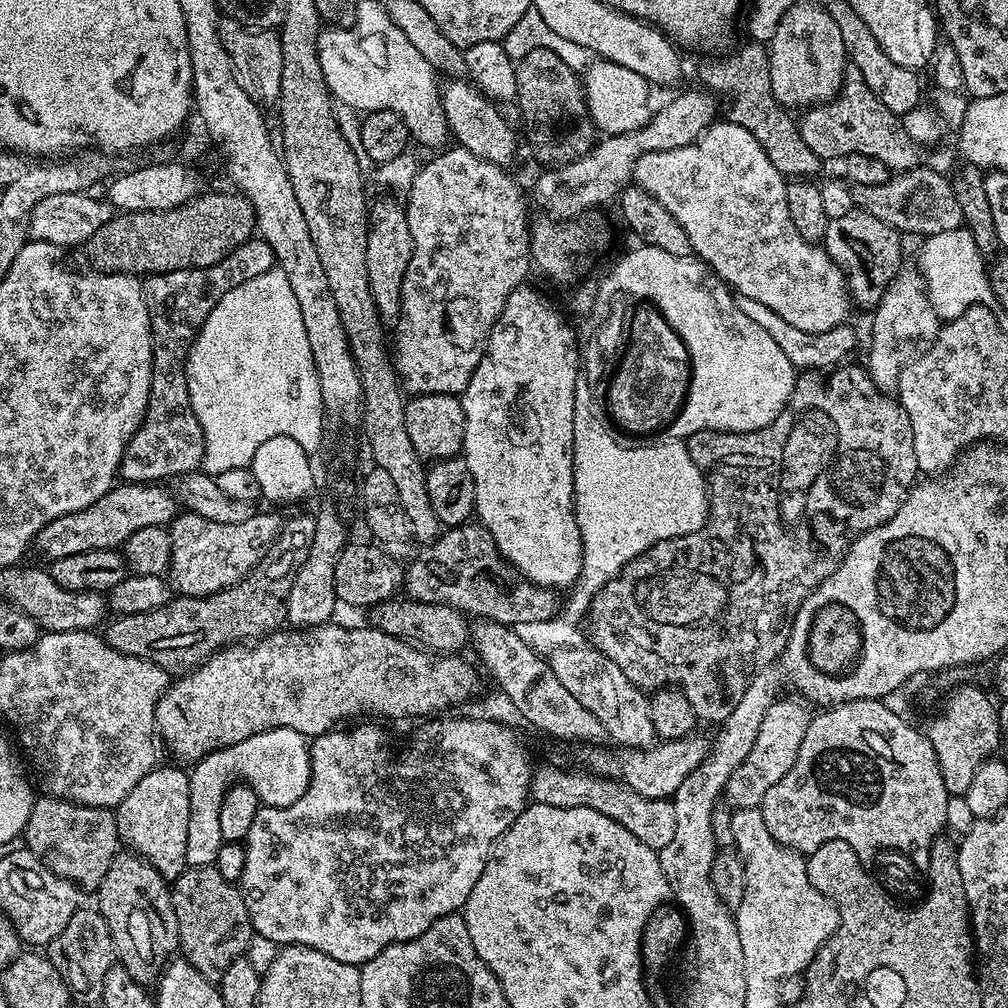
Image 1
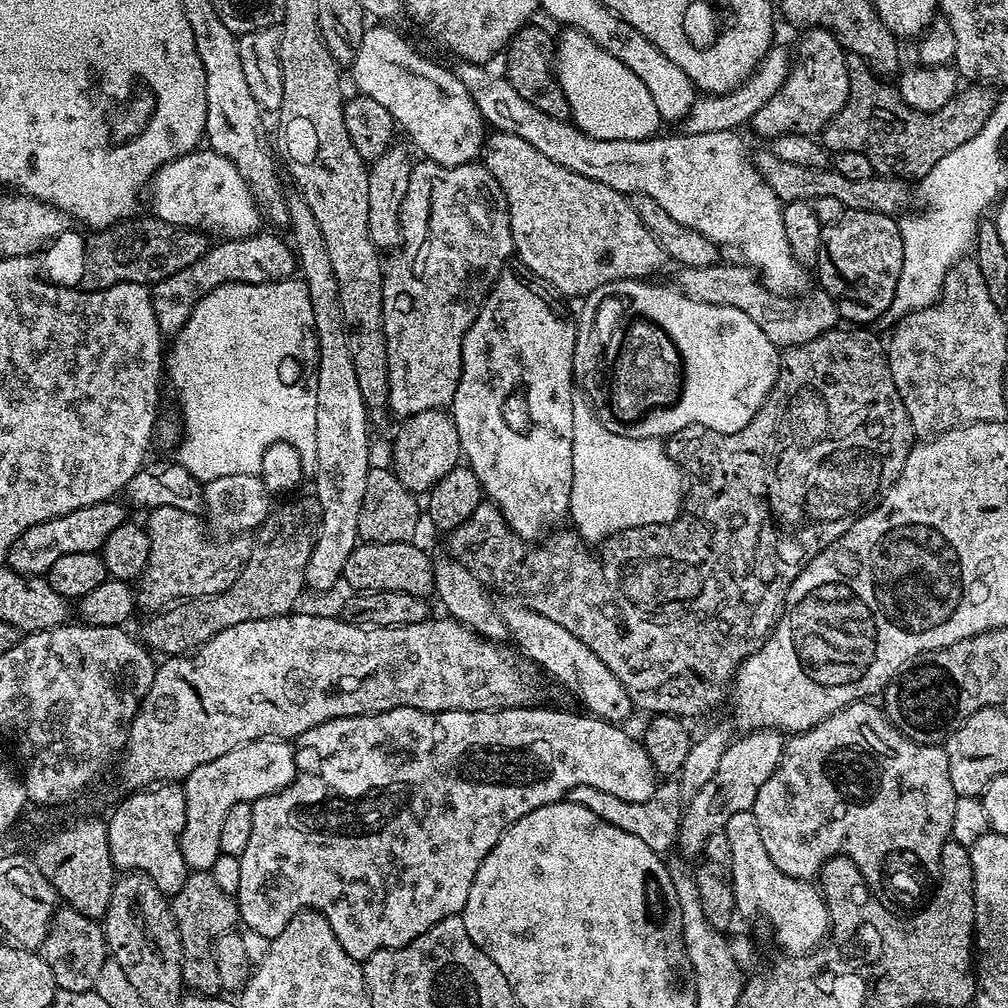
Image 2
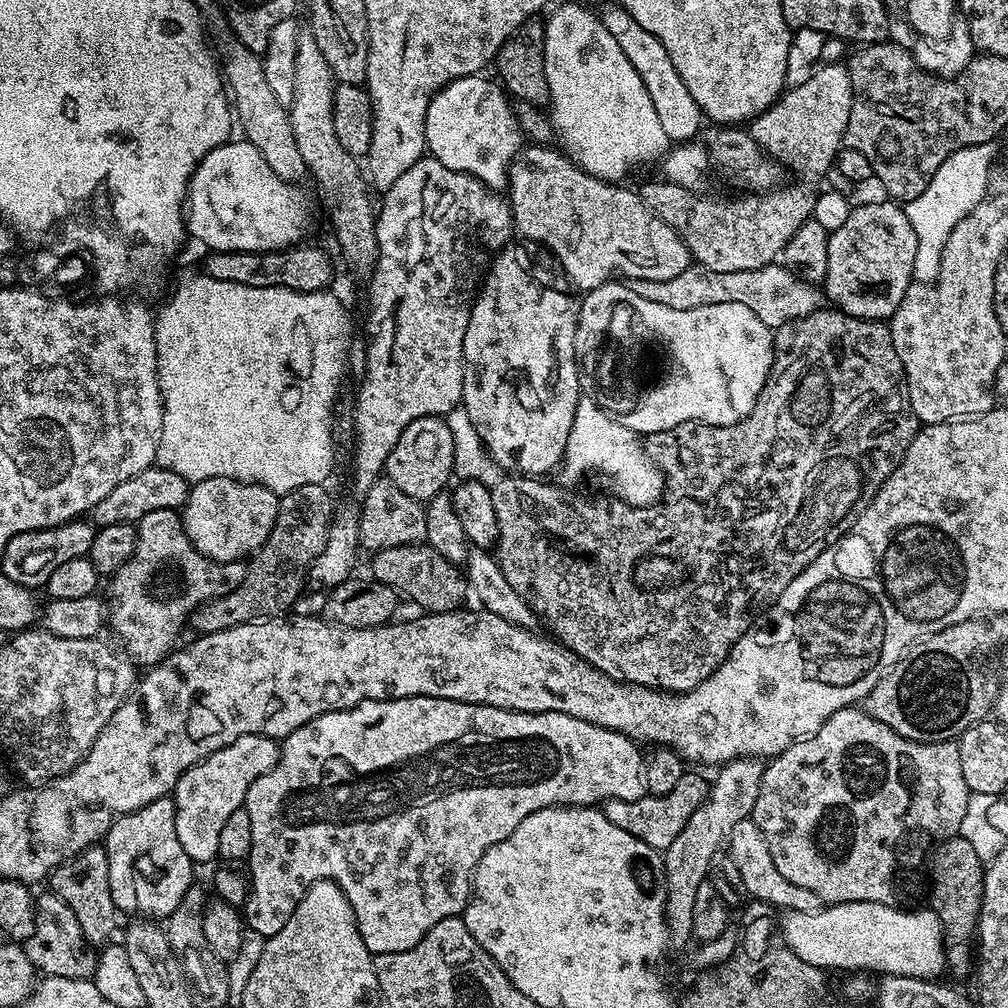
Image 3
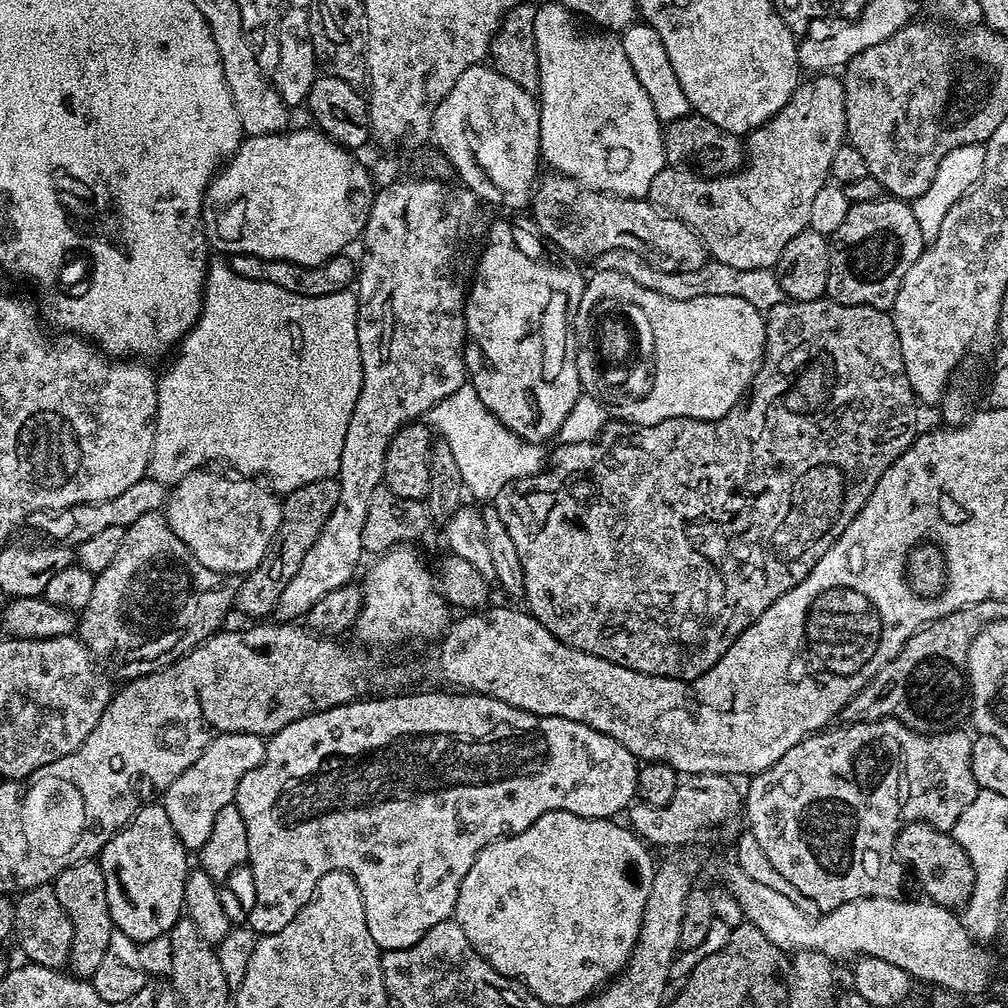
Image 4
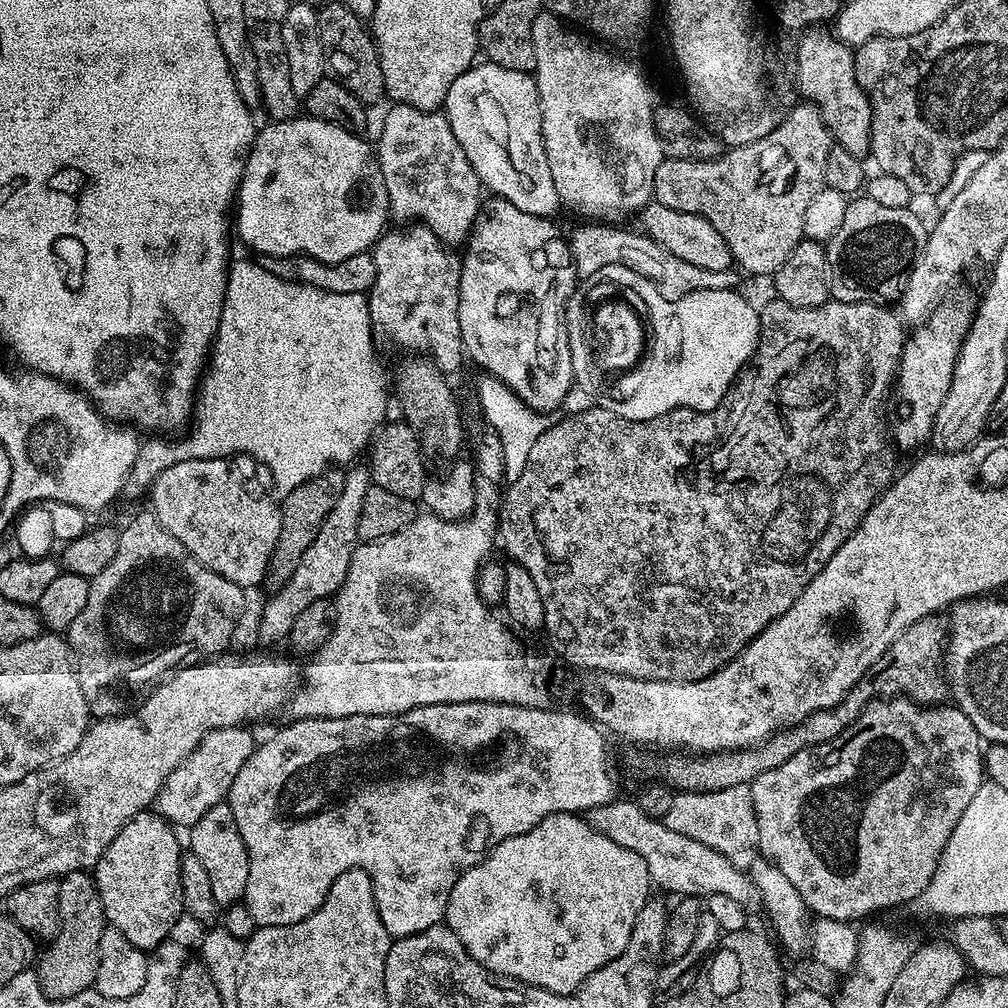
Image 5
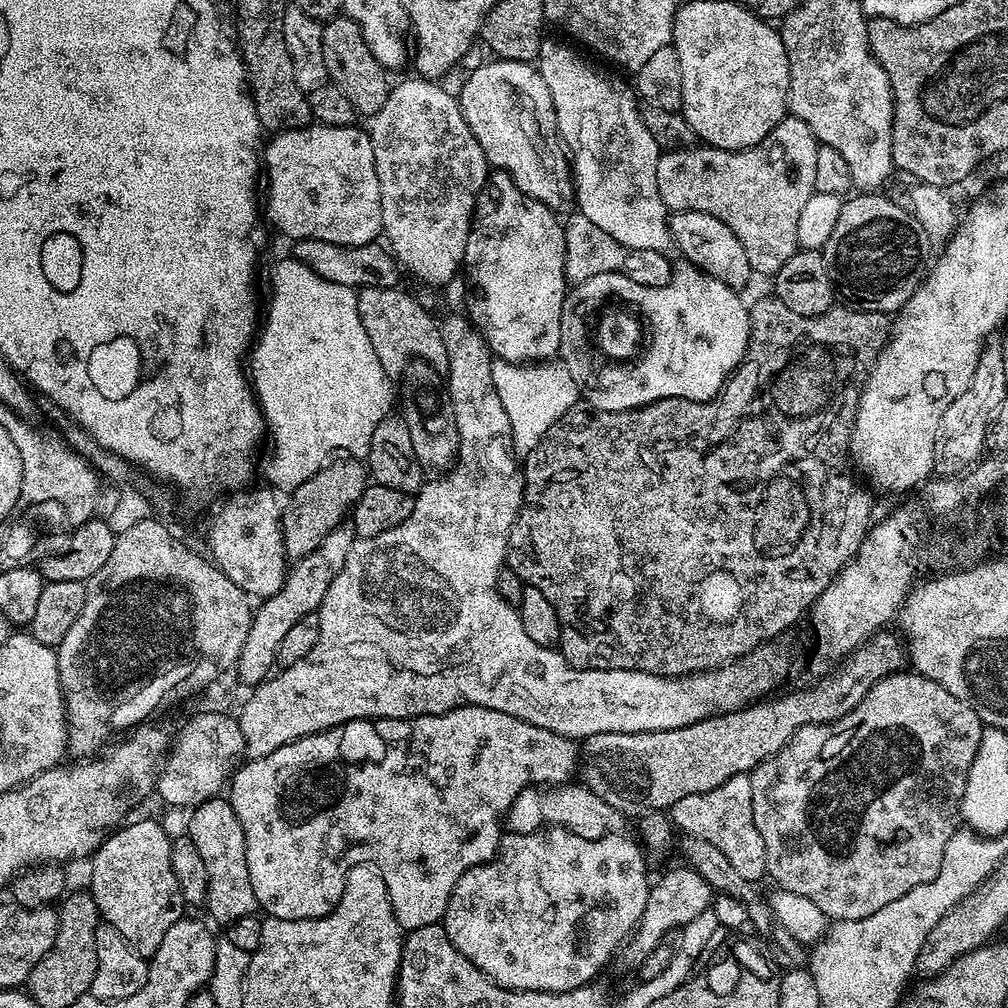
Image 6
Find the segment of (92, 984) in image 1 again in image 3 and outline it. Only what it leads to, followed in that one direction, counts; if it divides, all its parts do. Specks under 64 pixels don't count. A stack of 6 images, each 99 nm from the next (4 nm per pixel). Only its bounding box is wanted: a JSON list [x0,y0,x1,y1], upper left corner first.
[22,890,97,980]

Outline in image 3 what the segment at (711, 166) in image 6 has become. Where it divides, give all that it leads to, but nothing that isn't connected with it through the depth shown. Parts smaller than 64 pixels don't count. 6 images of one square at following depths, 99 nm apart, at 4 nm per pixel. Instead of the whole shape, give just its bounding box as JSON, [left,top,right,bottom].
[639,62,852,272]

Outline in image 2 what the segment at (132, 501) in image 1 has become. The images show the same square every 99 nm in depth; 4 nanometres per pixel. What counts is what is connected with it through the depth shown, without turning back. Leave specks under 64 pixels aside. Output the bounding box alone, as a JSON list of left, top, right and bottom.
[7,498,126,576]

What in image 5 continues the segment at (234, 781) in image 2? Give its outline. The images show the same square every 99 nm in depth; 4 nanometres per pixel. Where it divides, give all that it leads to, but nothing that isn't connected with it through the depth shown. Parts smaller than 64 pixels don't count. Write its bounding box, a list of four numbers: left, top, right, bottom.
[156,725,256,830]

